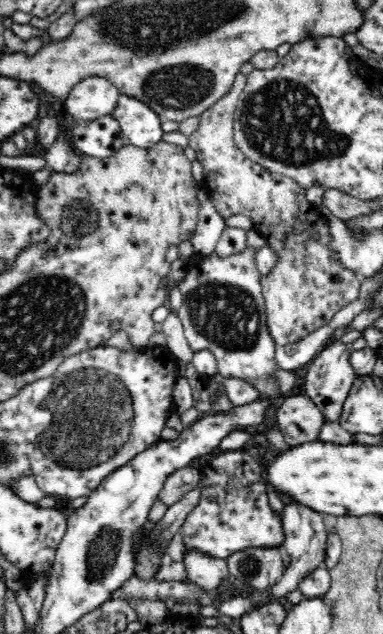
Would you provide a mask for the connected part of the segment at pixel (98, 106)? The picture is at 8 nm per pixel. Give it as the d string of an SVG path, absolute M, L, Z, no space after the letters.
M101 76L85 78L73 86L64 100L64 116L67 119L88 121L111 115L119 100L119 90Z

